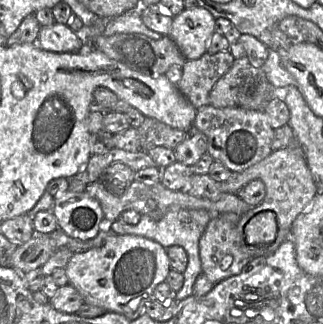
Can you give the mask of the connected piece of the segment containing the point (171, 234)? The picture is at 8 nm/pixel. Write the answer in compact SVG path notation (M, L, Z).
M173 209L166 213L160 220L154 220L149 216L141 215L140 221L135 225L123 223L119 220L107 224L113 234L142 236L159 243L164 248L178 245L186 250L188 254L188 264L183 273L184 283L182 288L176 293L176 301L181 301L193 295L194 282L203 272L199 255L199 241L213 215L220 214L212 214L202 209Z

